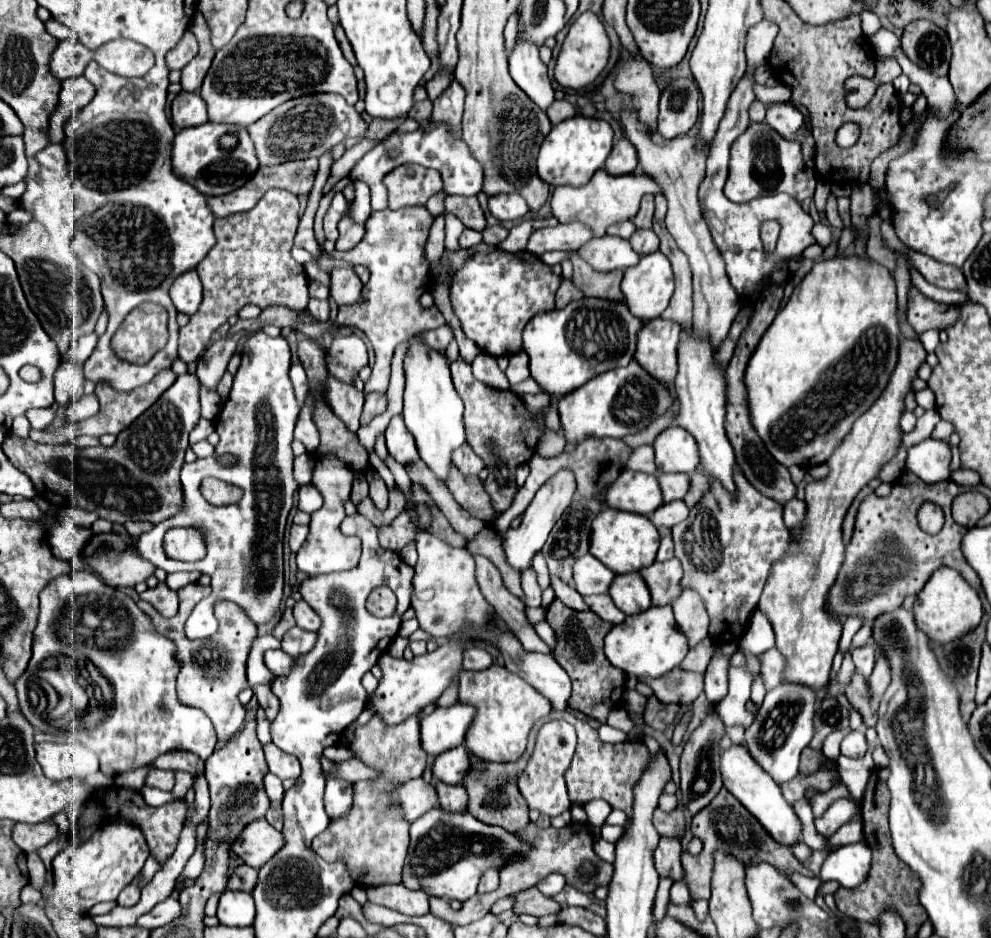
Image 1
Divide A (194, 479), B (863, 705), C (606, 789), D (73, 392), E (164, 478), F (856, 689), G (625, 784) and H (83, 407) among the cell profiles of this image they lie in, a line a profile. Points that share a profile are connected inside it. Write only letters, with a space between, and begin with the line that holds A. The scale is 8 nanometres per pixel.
A
B F
C G
D
E
H

